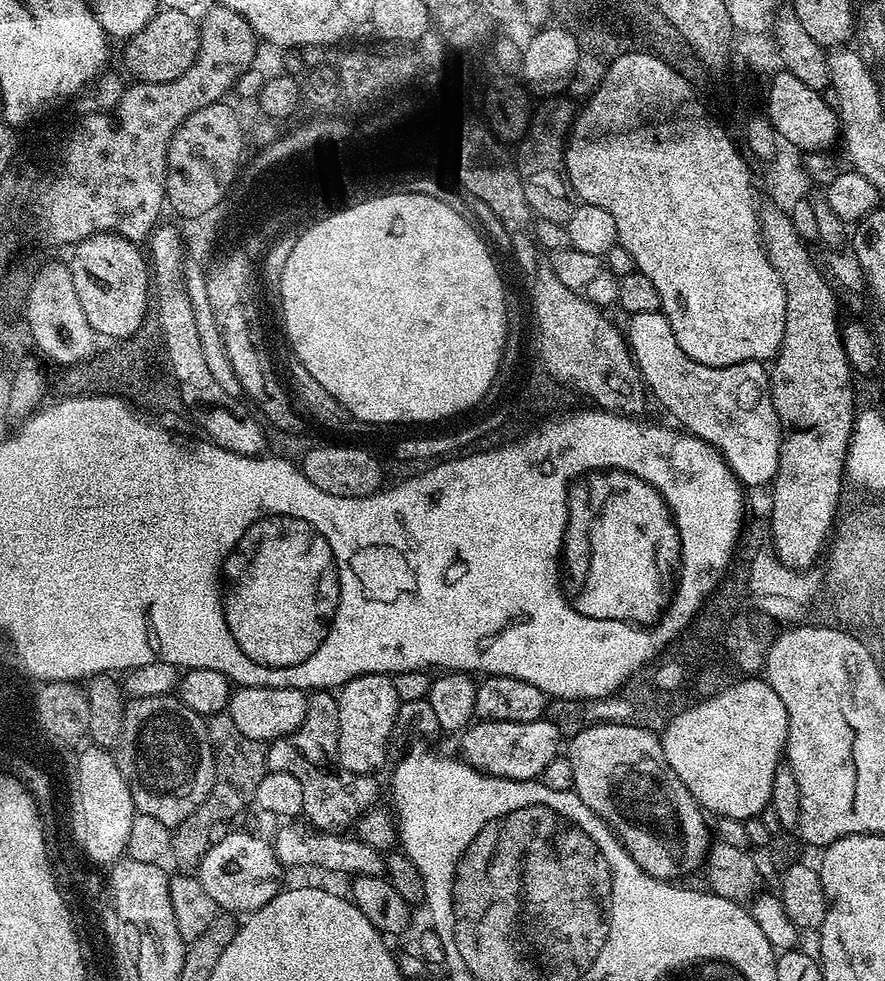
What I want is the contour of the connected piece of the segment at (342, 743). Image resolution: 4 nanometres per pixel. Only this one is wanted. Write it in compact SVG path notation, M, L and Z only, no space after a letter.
M362 674L346 682L338 690L338 754L340 764L351 772L375 773L390 753L394 718L400 709L398 690L394 690L392 676Z

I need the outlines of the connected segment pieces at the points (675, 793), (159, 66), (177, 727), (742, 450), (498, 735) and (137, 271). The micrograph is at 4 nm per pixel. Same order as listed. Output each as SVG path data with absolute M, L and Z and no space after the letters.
M639 723L599 724L582 730L571 737L566 755L570 766L574 766L574 791L580 801L598 818L606 821L609 828L623 844L624 849L632 855L634 862L646 874L655 880L679 881L679 876L688 876L696 867L705 863L709 853L710 824L707 824L705 813L690 790L674 774L670 762L666 762L664 741L648 728L639 728Z
M161 8L150 18L138 32L123 45L124 64L128 67L127 75L142 84L158 82L174 82L174 78L182 78L186 70L196 61L196 51L200 48L200 25L186 12Z
M172 694L137 696L125 703L122 738L114 755L130 786L133 809L166 822L173 830L203 808L213 795L212 788L217 787L216 763L205 717Z
M663 312L628 316L626 339L647 391L677 420L681 429L706 441L724 455L741 485L771 485L780 465L780 419L772 401L770 372L759 360L734 366L702 366L678 346Z
M547 718L534 722L490 722L473 723L463 733L463 759L487 776L507 780L536 780L546 766L561 751L562 737Z
M99 232L71 249L70 271L78 302L82 302L82 314L86 314L86 322L90 322L101 337L124 340L144 324L144 315L148 312L150 264L145 253L143 256L136 248L139 247L125 236Z

